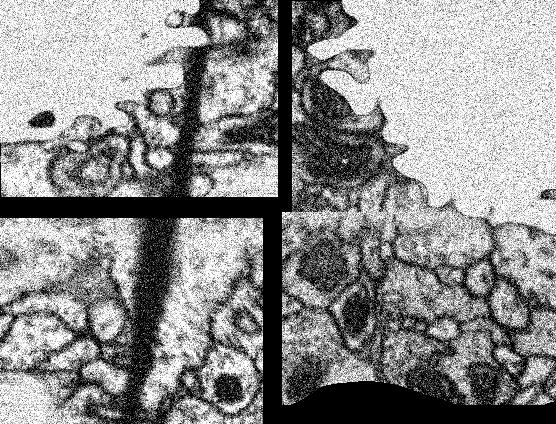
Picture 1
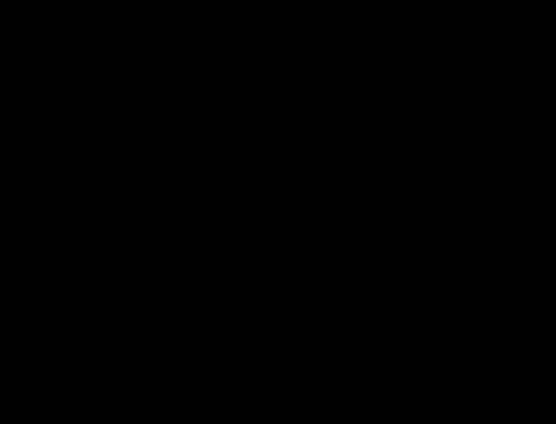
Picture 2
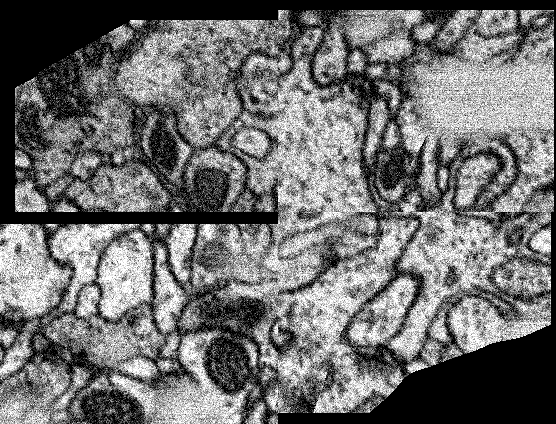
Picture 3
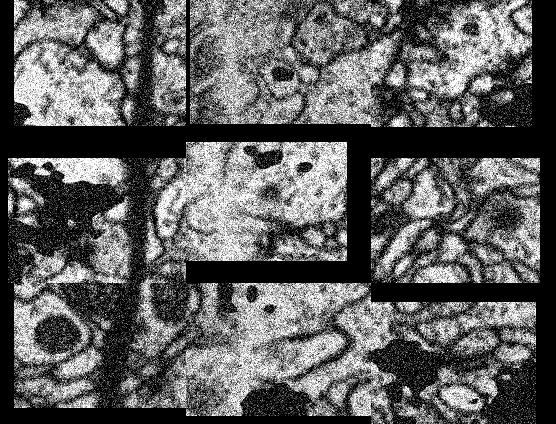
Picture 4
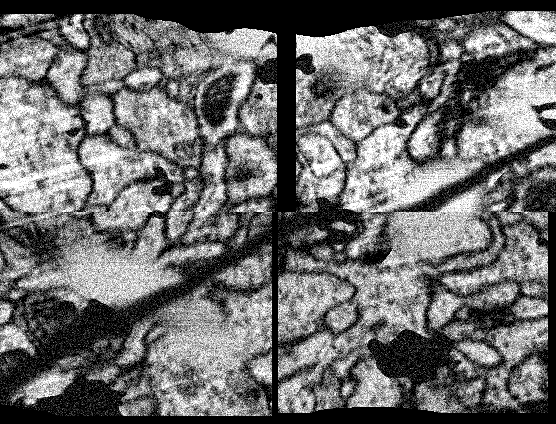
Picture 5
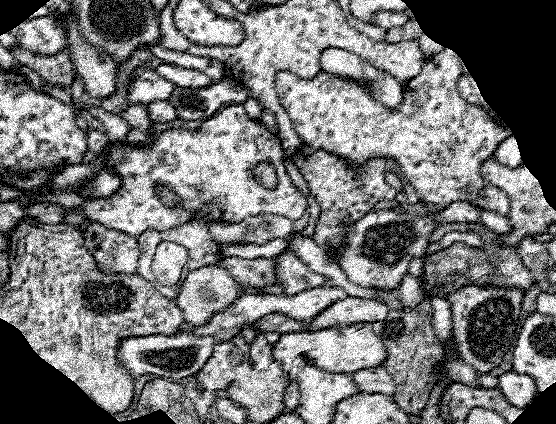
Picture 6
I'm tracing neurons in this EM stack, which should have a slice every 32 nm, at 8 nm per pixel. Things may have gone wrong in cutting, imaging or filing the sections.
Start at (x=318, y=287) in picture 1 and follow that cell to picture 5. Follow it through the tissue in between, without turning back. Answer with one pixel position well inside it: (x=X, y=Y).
(x=253, y=171)

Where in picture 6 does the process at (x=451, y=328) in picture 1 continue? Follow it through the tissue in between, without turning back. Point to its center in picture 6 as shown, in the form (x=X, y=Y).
(x=231, y=409)

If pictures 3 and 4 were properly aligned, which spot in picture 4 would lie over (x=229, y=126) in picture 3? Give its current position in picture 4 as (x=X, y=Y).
(x=269, y=51)

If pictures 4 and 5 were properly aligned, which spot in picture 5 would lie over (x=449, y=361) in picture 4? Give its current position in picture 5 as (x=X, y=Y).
(x=469, y=314)

